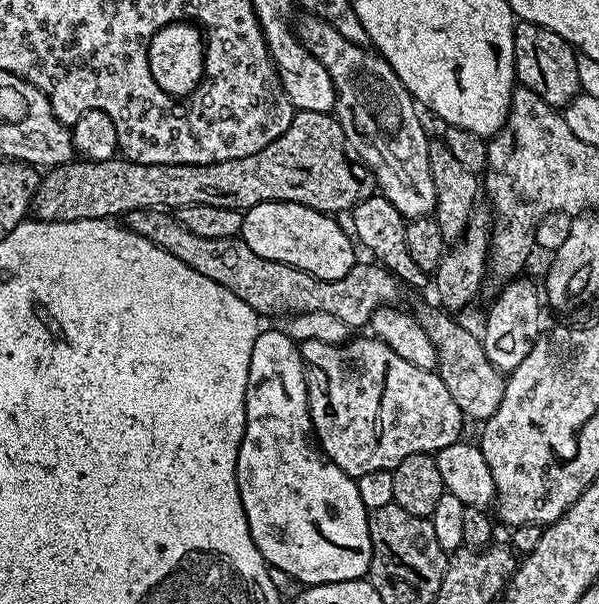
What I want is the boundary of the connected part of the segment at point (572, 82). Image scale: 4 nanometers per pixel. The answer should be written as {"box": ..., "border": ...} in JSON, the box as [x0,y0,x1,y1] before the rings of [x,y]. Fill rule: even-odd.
{"box":[514,22,581,109],"border":[[[517,22],[514,33],[514,49],[516,50],[516,77],[519,86],[530,89],[542,97],[551,107],[563,109],[571,99],[581,94],[578,79],[578,54],[575,47],[558,33],[546,29],[542,25]]]}

